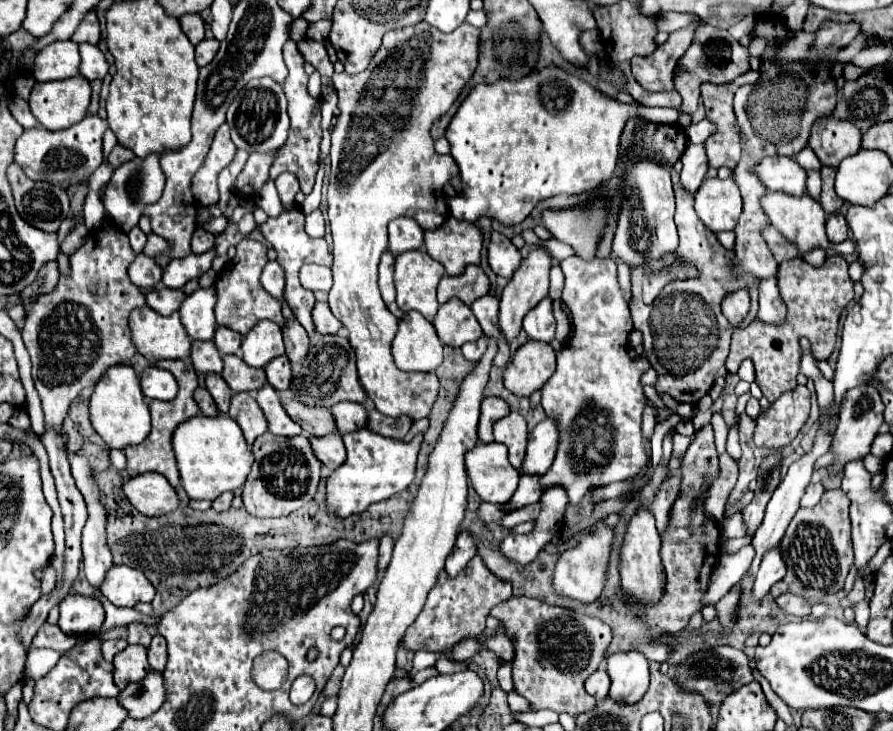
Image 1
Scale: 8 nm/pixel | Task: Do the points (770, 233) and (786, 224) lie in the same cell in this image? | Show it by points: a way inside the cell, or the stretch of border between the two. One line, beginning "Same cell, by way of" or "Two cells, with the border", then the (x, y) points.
Two cells, with the border (770, 225), (773, 225), (791, 244), (794, 244), (794, 247), (797, 247), (797, 250), (800, 252), (800, 257)

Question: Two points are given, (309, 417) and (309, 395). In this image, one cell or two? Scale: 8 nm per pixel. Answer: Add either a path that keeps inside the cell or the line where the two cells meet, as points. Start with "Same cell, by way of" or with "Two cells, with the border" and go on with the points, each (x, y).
Two cells, with the border (295, 399), (305, 404), (305, 406), (330, 409)

